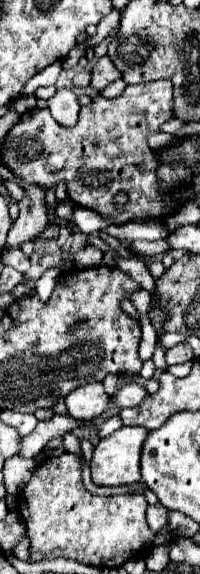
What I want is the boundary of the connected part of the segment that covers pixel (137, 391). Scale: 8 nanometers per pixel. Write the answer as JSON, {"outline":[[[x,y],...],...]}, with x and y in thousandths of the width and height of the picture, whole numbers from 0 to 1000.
{"outline":[[[630,669],[600,676],[600,683],[570,690],[570,697],[580,697],[590,711],[660,711],[660,707],[690,707],[730,686],[740,683],[710,672]]]}

